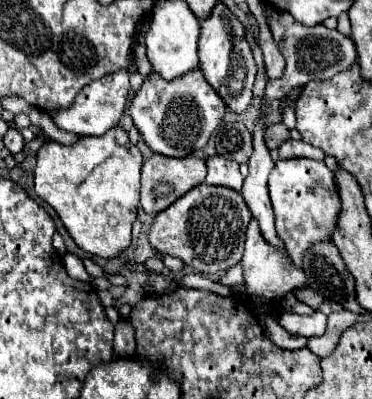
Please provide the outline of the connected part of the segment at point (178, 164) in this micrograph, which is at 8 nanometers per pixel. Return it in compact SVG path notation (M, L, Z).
M152 155L144 165L142 165L142 209L148 215L156 215L158 211L164 211L164 207L172 205L176 199L180 199L184 193L188 193L192 187L204 183L208 169L204 159L196 157L184 157L184 159L174 159L174 157L162 157L162 155Z

